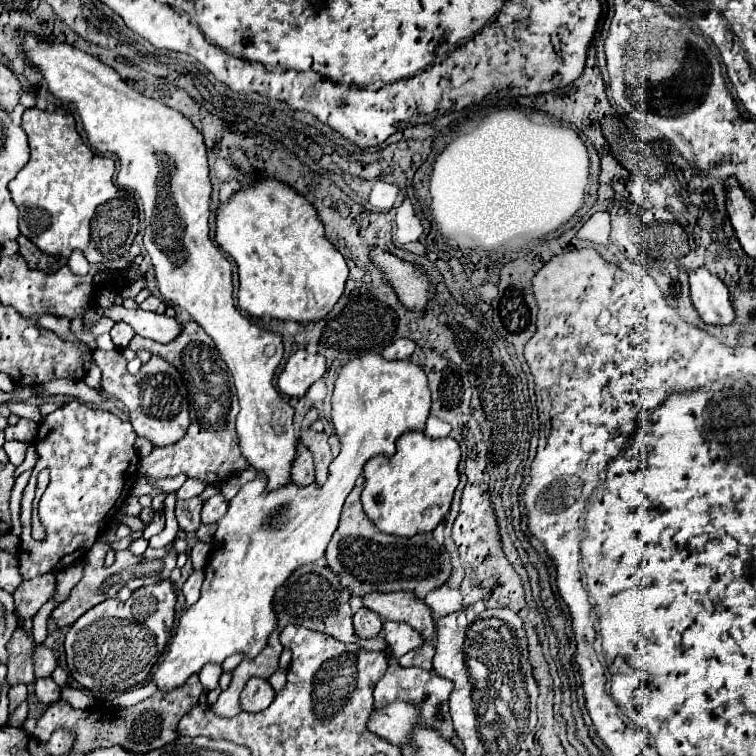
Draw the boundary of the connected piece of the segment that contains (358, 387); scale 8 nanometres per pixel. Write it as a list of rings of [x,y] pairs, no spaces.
[[[366,353],[366,355],[362,355],[362,357],[356,357],[356,359],[348,361],[348,363],[342,367],[342,371],[340,371],[340,375],[338,375],[338,379],[336,379],[336,383],[334,383],[334,393],[332,393],[332,423],[334,423],[334,433],[338,435],[338,439],[340,439],[340,443],[342,443],[342,449],[340,449],[340,455],[338,455],[338,457],[332,461],[332,465],[330,465],[328,481],[326,481],[322,487],[318,487],[316,483],[306,485],[306,487],[300,487],[300,485],[296,485],[296,483],[286,483],[286,485],[282,485],[280,489],[268,493],[268,491],[266,491],[266,475],[258,475],[254,481],[246,483],[246,485],[238,491],[238,495],[228,503],[228,513],[224,515],[224,519],[218,521],[218,529],[216,529],[216,533],[214,533],[210,565],[206,565],[206,571],[204,571],[206,577],[204,577],[204,585],[202,585],[202,595],[200,595],[200,599],[198,599],[192,607],[188,607],[188,611],[180,617],[178,629],[176,629],[172,641],[170,641],[168,653],[166,653],[162,665],[160,665],[160,667],[156,669],[156,673],[154,673],[154,681],[156,681],[156,685],[158,685],[162,691],[170,691],[170,689],[182,685],[192,673],[198,673],[206,663],[218,663],[218,665],[220,665],[220,663],[224,663],[226,657],[236,655],[236,653],[242,653],[246,659],[254,659],[254,657],[266,647],[268,635],[278,627],[276,611],[274,611],[274,607],[272,607],[272,599],[274,599],[276,591],[286,583],[286,577],[290,577],[298,567],[302,567],[302,565],[306,565],[306,563],[314,563],[314,561],[318,561],[320,557],[324,557],[326,545],[328,545],[332,533],[334,533],[336,527],[338,527],[338,519],[340,519],[340,511],[342,511],[344,499],[346,499],[346,495],[352,491],[352,487],[354,487],[358,475],[362,473],[364,463],[366,463],[368,459],[372,459],[374,455],[392,457],[392,455],[394,455],[394,443],[396,443],[396,439],[398,439],[400,435],[404,435],[404,433],[408,433],[408,431],[424,431],[424,423],[426,423],[428,411],[430,411],[430,389],[428,389],[428,381],[426,381],[424,371],[422,371],[418,365],[414,365],[414,363],[410,363],[410,361],[386,361],[384,357],[380,357],[380,355],[376,355],[376,353]]]

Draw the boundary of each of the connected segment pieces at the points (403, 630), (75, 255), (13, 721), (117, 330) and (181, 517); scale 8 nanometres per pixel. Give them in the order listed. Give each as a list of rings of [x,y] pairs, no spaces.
[[[384,621],[382,625],[386,643],[392,651],[392,657],[402,657],[404,653],[420,647],[424,643],[424,639],[420,637],[418,631],[414,631],[410,625],[406,623],[394,623],[394,621]]]
[[[72,251],[70,259],[68,259],[68,267],[74,275],[88,275],[88,271],[90,271],[90,263],[84,259],[84,255],[80,251]]]
[[[24,701],[14,712],[9,714],[8,724],[13,727],[22,727],[26,715],[28,715],[28,705],[26,705],[26,701]]]
[[[116,323],[112,327],[112,341],[118,349],[126,349],[128,343],[132,341],[132,337],[134,337],[134,329],[126,323]]]
[[[198,497],[188,499],[188,501],[178,501],[176,519],[178,519],[180,529],[196,531],[200,527],[200,511],[202,511],[202,501]]]

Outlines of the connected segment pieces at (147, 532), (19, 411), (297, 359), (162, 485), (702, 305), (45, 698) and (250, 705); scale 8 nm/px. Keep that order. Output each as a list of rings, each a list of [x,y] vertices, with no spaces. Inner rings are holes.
[[[156,513],[156,515],[154,515],[154,521],[152,521],[150,525],[146,525],[142,537],[144,537],[144,539],[150,539],[150,537],[158,535],[162,529],[164,529],[164,513]]]
[[[6,401],[4,403],[10,413],[16,413],[18,417],[26,417],[26,419],[34,419],[34,421],[40,421],[40,415],[38,415],[38,407],[36,405],[30,405],[30,403],[20,403],[20,401]]]
[[[304,349],[288,357],[282,373],[278,375],[278,389],[288,397],[302,397],[308,387],[324,375],[324,357],[310,355]]]
[[[174,477],[174,479],[162,479],[162,481],[156,481],[154,487],[160,489],[162,493],[172,493],[172,491],[178,491],[182,487],[186,479],[184,477]]]
[[[706,267],[690,273],[690,297],[704,323],[732,325],[734,307],[730,303],[728,287],[718,277],[710,275]]]
[[[40,677],[34,681],[34,691],[38,701],[42,701],[44,705],[50,705],[54,701],[60,699],[60,687],[52,681],[52,677]]]
[[[254,677],[246,683],[244,691],[240,693],[240,707],[242,711],[248,711],[248,713],[260,713],[272,703],[274,695],[276,693],[266,679]]]

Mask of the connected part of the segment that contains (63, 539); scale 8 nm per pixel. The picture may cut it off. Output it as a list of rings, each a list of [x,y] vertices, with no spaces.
[[[82,401],[64,403],[40,423],[34,439],[38,463],[32,475],[36,477],[42,469],[50,471],[50,485],[38,503],[38,517],[46,529],[46,539],[34,541],[30,529],[22,527],[18,551],[22,579],[56,573],[80,561],[96,543],[136,481],[140,459],[134,451],[134,441],[136,433],[128,421],[124,423],[116,415]]]

